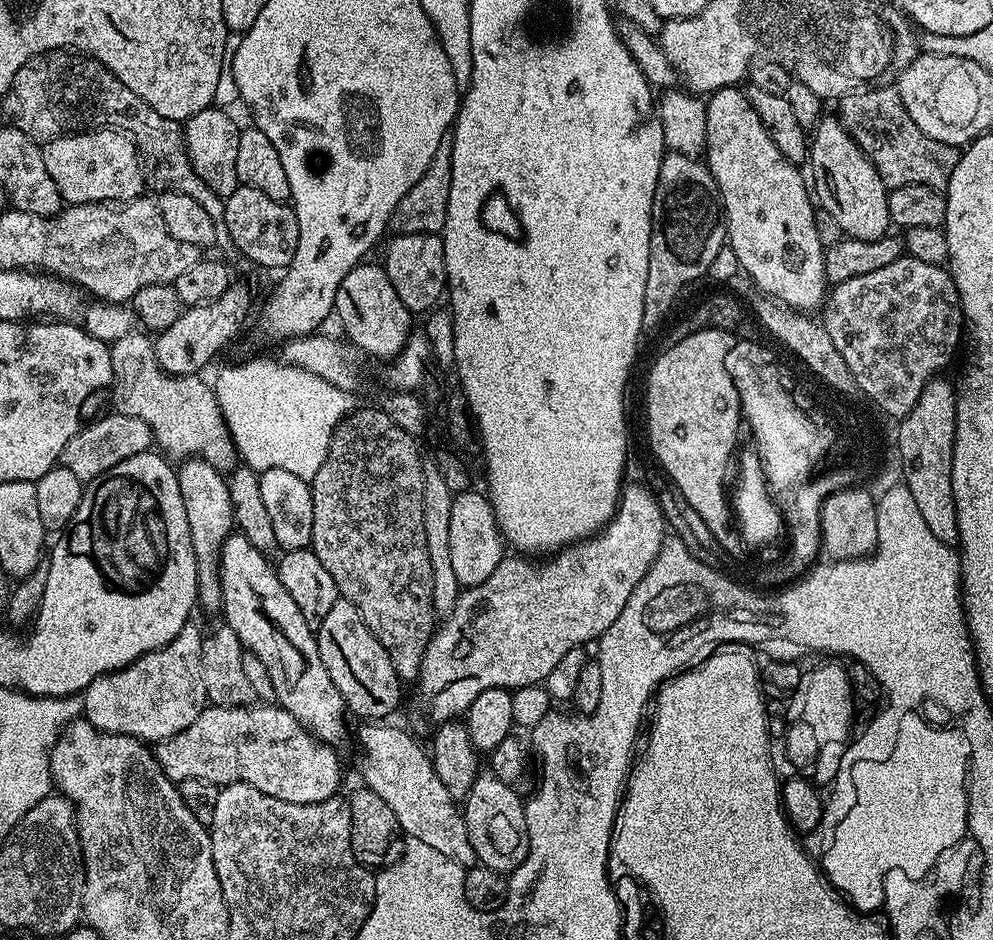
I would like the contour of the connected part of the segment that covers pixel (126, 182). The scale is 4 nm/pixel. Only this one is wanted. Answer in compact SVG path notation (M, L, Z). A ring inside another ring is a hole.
M98 128L49 140L43 145L46 170L69 205L135 200L145 191L142 161L135 140L115 128Z

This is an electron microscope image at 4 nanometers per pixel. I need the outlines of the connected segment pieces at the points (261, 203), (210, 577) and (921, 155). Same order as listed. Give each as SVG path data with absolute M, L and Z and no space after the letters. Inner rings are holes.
M238 186L234 194L230 194L224 201L224 219L222 228L228 231L228 236L232 239L232 244L248 260L253 260L256 264L261 264L264 268L287 269L294 258L294 250L298 250L298 218L295 207L291 203L269 198L267 194L262 194L262 190L254 190Z
M188 458L179 465L176 477L182 490L182 506L186 506L186 522L190 526L190 542L196 555L196 599L199 607L219 613L224 607L224 591L220 581L220 551L226 538L233 535L236 519L230 502L225 473L210 462Z
M868 86L839 97L840 125L848 131L850 138L854 138L866 158L870 158L885 188L891 190L898 186L930 186L947 189L954 174L954 166L958 166L960 161L961 149L946 142L934 142L934 138L922 134L914 118L910 118L895 87L876 87L880 86Z

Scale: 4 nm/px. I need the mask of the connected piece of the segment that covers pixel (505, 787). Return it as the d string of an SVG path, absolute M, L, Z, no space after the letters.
M491 770L476 773L474 786L470 786L462 801L466 831L477 861L490 870L510 874L528 853L528 831L524 817L524 800L511 784L502 782Z

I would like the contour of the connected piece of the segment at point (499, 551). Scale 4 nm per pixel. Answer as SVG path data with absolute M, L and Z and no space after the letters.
M476 491L455 493L450 506L450 566L454 566L461 589L486 582L506 555L506 541L500 534L492 503L483 491Z

